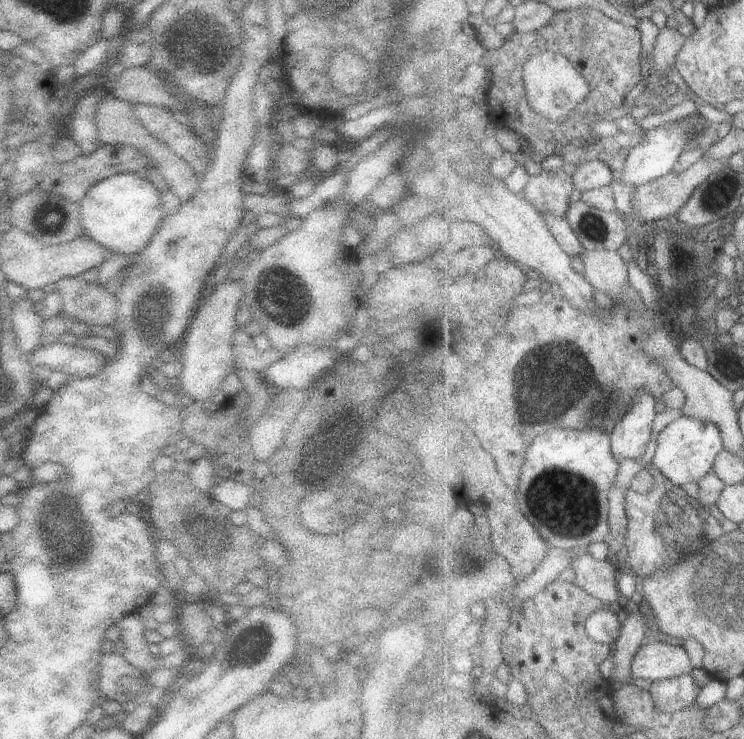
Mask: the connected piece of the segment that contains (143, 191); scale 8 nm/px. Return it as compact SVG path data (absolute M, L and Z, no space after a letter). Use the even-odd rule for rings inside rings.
M118 173L101 180L90 188L86 196L79 202L83 232L97 243L109 248L113 254L137 257L152 242L152 237L158 232L166 216L162 197L160 197L161 191L161 185L134 173Z

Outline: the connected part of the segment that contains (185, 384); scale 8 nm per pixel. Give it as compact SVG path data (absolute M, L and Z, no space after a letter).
M224 280L212 292L212 296L198 310L192 326L187 328L186 336L180 345L181 362L184 374L180 374L180 386L192 400L210 400L220 388L224 378L237 366L233 353L233 342L238 326L236 312L238 303L243 304L244 291L240 282Z

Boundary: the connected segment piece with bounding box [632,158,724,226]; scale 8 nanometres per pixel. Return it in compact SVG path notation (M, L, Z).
M706 158L691 166L686 172L678 174L675 170L666 176L645 184L632 194L633 210L639 220L651 226L675 222L675 216L684 208L693 194L715 173L720 173L724 163L708 161Z

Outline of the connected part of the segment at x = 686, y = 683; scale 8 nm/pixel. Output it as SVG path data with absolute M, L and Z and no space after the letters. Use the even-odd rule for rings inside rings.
M692 674L660 679L649 688L660 713L688 709L696 704L702 690Z

